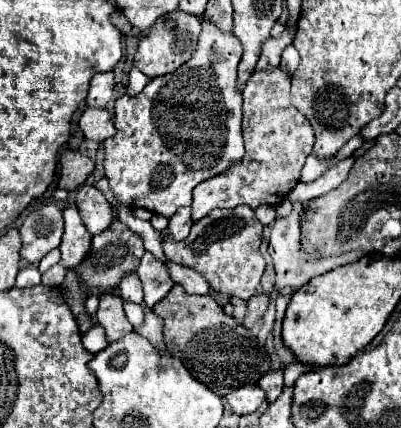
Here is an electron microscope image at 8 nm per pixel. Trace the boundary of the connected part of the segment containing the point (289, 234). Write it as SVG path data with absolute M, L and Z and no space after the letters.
M292 202L293 210L290 216L282 218L278 216L274 222L272 222L272 234L270 234L270 246L268 246L268 252L274 260L274 268L276 268L276 286L274 286L274 292L272 296L276 298L278 294L286 292L286 290L298 290L300 286L304 286L310 278L314 276L320 276L324 272L330 272L338 266L344 266L344 264L350 264L354 260L358 260L362 256L362 252L350 252L350 254L344 254L344 256L336 256L336 258L330 258L328 262L308 262L306 256L300 252L300 217L302 215L302 203L301 202Z

